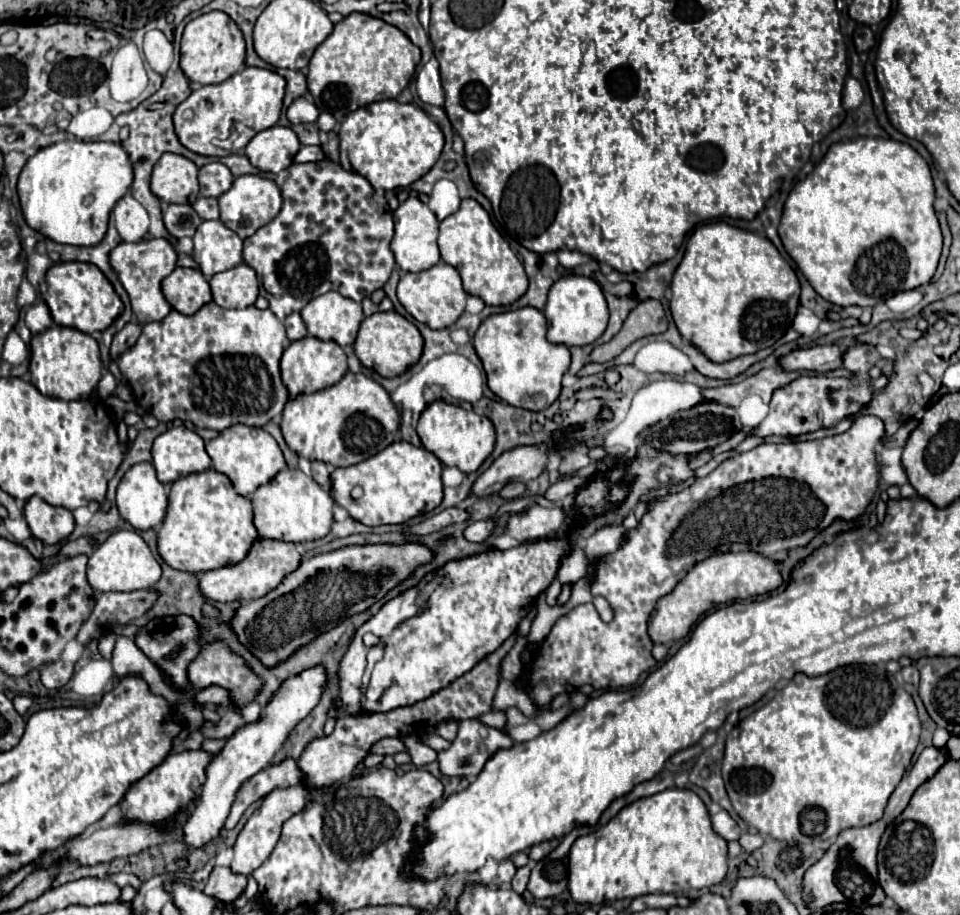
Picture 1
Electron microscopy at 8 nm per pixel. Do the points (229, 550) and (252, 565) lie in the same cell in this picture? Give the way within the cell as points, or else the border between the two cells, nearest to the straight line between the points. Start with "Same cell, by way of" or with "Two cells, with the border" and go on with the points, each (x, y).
Two cells, with the border (197, 574), (240, 563), (240, 561), (246, 558), (256, 539), (259, 538)

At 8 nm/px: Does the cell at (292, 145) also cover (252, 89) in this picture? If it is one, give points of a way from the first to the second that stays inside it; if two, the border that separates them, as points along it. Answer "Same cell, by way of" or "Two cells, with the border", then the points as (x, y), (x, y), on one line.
Two cells, with the border (242, 153), (243, 148), (256, 133), (260, 133), (260, 131), (278, 124)

